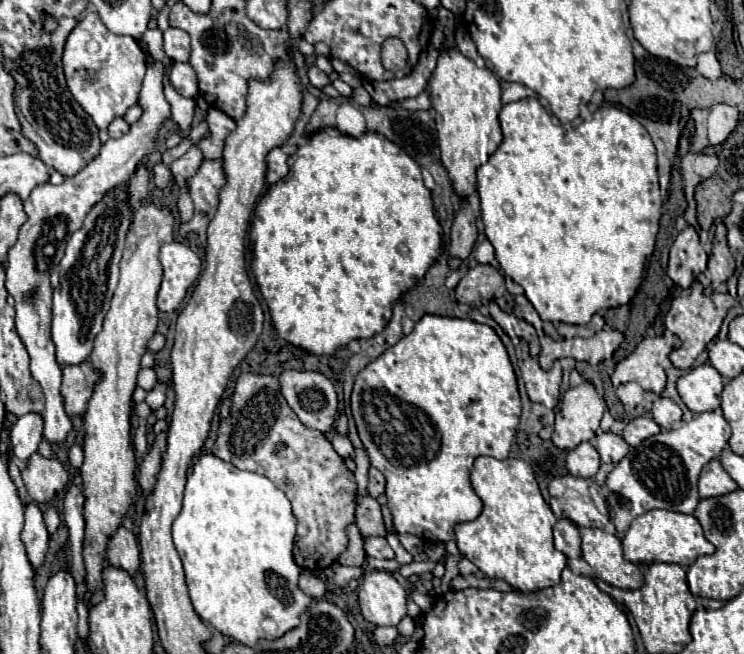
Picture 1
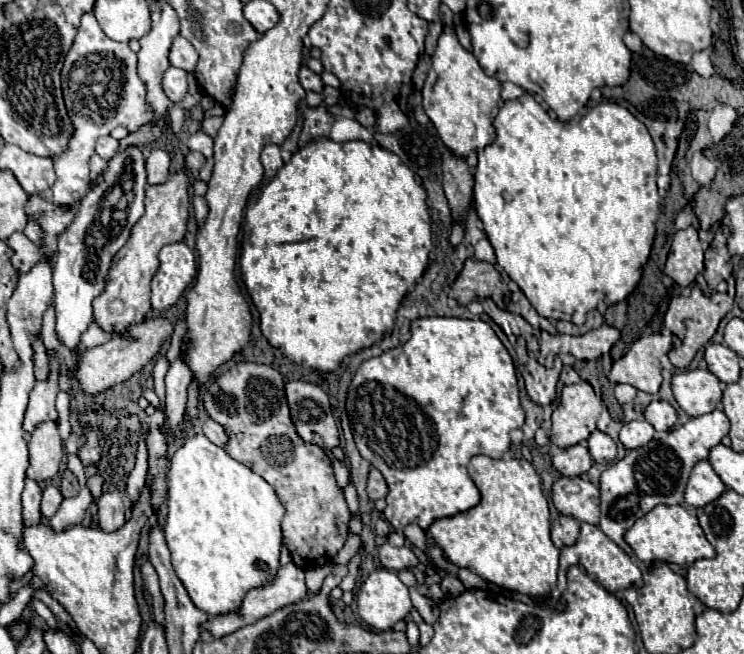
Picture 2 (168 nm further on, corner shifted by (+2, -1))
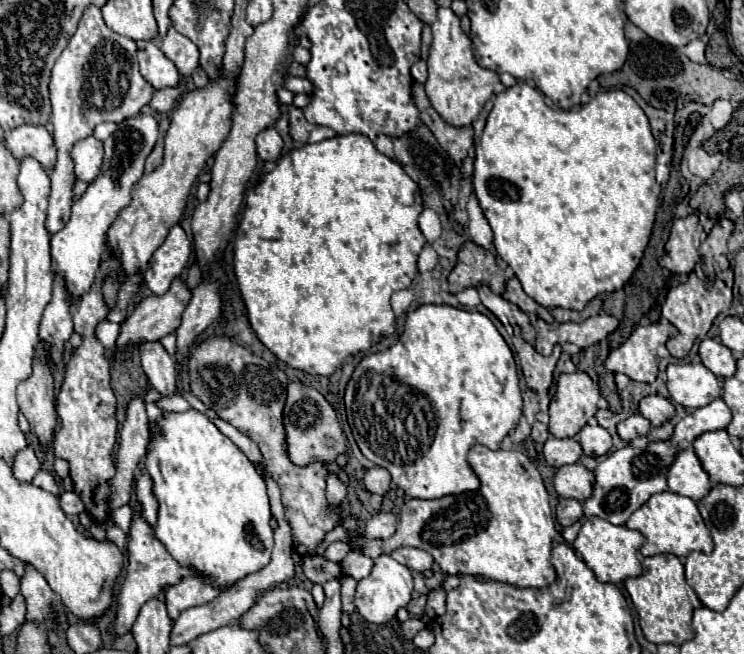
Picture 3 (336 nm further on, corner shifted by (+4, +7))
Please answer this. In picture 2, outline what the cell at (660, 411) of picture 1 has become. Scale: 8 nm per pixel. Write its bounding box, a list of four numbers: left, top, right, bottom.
[644,400,678,432]

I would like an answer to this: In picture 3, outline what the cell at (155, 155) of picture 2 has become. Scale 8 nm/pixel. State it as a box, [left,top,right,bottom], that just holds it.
[146,142,164,174]

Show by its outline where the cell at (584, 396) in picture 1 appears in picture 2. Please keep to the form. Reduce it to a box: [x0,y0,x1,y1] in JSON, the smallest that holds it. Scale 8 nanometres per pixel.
[550,382,602,448]

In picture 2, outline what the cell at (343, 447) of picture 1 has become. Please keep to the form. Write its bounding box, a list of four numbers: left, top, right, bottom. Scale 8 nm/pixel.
[334,460,350,488]

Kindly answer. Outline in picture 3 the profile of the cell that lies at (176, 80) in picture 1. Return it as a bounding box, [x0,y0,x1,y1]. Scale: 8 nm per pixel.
[136,42,180,88]

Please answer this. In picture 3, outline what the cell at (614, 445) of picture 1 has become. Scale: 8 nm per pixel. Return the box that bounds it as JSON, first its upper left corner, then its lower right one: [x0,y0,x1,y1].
[578,422,612,456]

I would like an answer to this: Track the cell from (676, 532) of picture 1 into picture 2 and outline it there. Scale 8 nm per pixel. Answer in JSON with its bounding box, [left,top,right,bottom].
[624,506,714,566]

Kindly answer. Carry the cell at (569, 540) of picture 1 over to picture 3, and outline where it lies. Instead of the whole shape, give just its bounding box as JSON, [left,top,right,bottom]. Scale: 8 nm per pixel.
[556,498,584,526]

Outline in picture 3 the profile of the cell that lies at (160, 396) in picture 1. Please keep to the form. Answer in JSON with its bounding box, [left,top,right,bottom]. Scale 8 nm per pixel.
[144,403,274,586]

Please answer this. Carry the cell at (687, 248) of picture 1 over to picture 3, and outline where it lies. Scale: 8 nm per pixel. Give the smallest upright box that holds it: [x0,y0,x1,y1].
[660,214,706,274]

